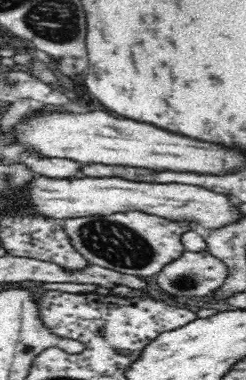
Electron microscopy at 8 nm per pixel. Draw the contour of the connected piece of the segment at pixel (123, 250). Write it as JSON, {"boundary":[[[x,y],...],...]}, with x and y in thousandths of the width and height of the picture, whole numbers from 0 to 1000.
{"boundary":[[[561,553],[276,574],[256,600],[313,663],[370,697],[569,729],[622,726],[687,689],[736,679],[756,658],[736,616],[772,605],[752,582],[703,582]]]}

